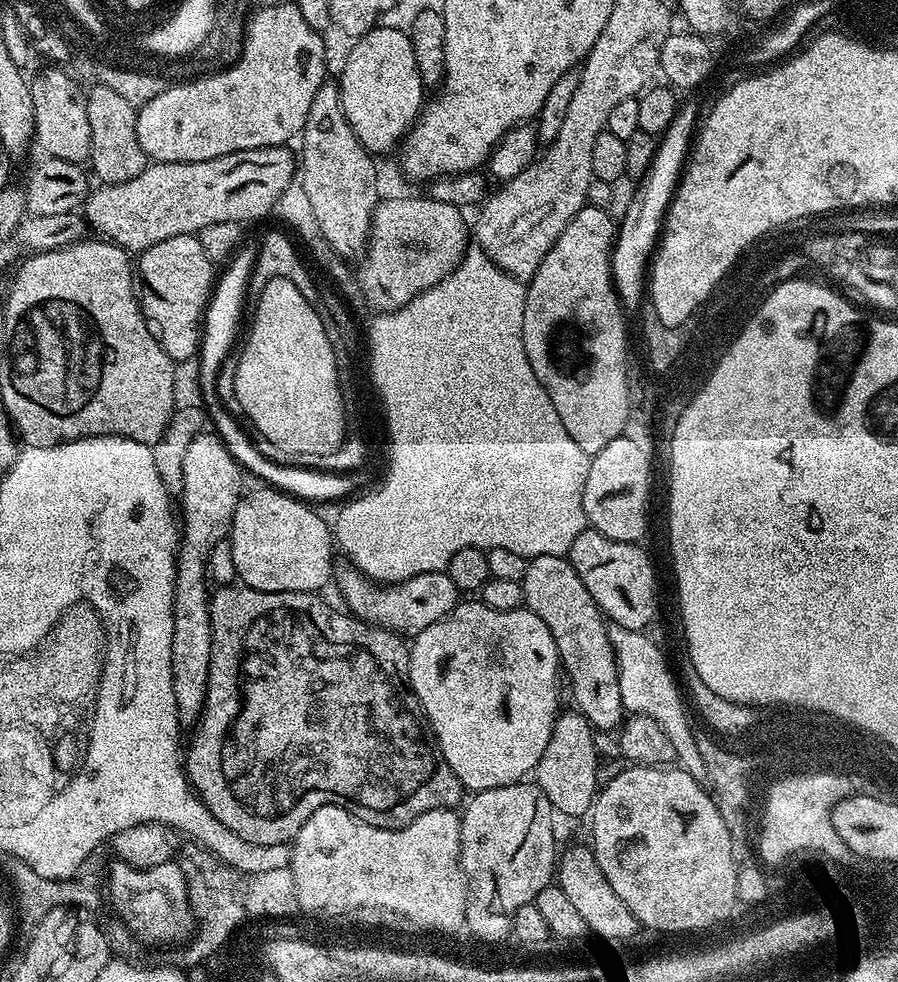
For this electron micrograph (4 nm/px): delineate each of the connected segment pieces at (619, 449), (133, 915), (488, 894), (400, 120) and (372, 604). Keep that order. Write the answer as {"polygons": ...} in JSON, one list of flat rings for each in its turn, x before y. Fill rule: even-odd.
{"polygons":[[[626,434,614,438,590,459,586,486,582,490,584,519,606,538,634,544,648,532,648,495,652,492,649,449,630,442]],[[116,860,111,863,108,870,108,898,117,914,127,925,126,928,134,933,139,939,148,942,160,942,170,944,184,939,195,927,196,921,190,910,187,882,183,867,176,865,175,861,134,868,122,861]],[[521,782,510,786,498,786,494,790,482,790,471,797,468,805,463,805,464,812,460,816,460,865,464,871,464,879,468,882,468,905,466,906,466,928,472,931,480,940,504,940,509,939,512,930,514,914,522,906,533,903,536,895,553,883,558,872,558,847,556,848,556,832,552,829,552,816,554,809,552,804,542,794,542,790,535,782]],[[372,28,355,41,344,60,338,87,342,110,362,146,373,154,388,152,404,139,409,128,416,123,425,103,426,86,414,62,411,35,400,28]],[[344,566,337,571,336,583,344,594,345,607,359,620,374,623,388,631,403,636,415,636,428,626,433,625,456,607,460,591,451,582,450,576,443,572,427,572,415,575,402,583,379,586,375,581,361,575,356,568]]]}

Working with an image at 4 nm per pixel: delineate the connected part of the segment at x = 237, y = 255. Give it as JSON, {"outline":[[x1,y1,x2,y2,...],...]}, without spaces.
{"outline":[[243,243,240,248,233,253,233,257,221,271,223,272,221,278,219,275,213,287,212,297,208,302,208,308,204,316,200,350,198,353,198,361,200,360,198,364,198,386,202,394,202,406,209,421,211,423,214,421,214,425,212,426,216,434,220,437,220,440,226,448,230,450,231,456,239,462,241,469,244,469,247,473,249,471,256,477,262,479,259,481,262,481,265,485,277,488,281,492,285,492,305,502,318,503,324,500,338,500,342,497,342,499,345,499,357,493,365,486,368,486,364,484,368,484,373,480,374,476,367,471,368,469,361,468,350,473,332,473,277,465,266,459,266,457,262,456,262,454,256,450,252,441,241,428,237,417,230,415,218,398,216,388,217,375,220,373,220,368,225,358,227,358,235,347,233,344,238,332,240,312,242,310,244,296,248,294,253,266,256,265,258,248,259,245,257,243]]}

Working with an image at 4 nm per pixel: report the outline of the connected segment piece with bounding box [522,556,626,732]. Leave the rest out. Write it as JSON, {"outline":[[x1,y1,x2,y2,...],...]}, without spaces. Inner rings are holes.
{"outline":[[533,556,526,566,522,581,524,604,554,634,562,671,570,678,575,707,601,732,612,732,625,719,622,690,618,688,616,652,608,637,609,625,599,606,590,598,590,590,582,586,582,578,568,559,562,556]]}

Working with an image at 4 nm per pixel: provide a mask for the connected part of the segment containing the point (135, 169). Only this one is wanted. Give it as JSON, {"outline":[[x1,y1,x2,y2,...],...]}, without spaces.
{"outline":[[96,82,93,88,87,89,86,118,90,118,90,172,93,177,100,179,101,185,121,184,130,182,130,178,138,178,146,166,146,157,138,142,136,129,137,108,130,106,126,98,121,98,110,86]]}

